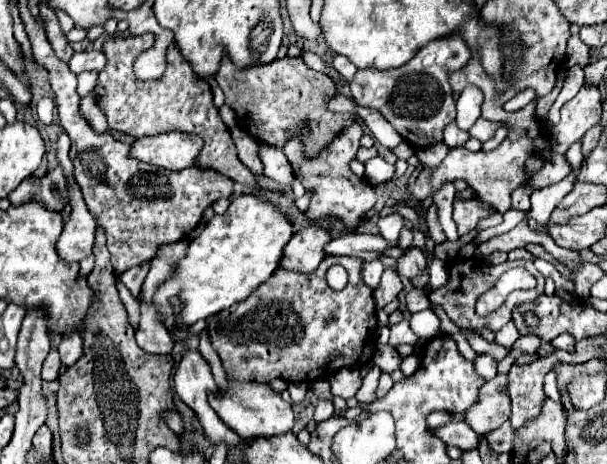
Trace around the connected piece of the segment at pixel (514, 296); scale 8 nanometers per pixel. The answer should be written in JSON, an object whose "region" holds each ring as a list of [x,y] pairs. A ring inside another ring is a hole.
{"region":[[[470,257],[470,259],[466,259],[466,261],[460,261],[460,263],[456,263],[456,265],[450,265],[450,267],[448,267],[448,275],[450,275],[450,277],[448,277],[448,283],[446,283],[444,287],[436,289],[436,291],[430,291],[430,293],[428,293],[428,299],[430,299],[432,307],[442,307],[442,309],[446,311],[446,315],[448,315],[456,325],[460,325],[460,327],[472,327],[472,329],[488,327],[488,329],[492,329],[492,331],[498,331],[500,327],[504,327],[504,325],[510,321],[510,311],[514,309],[516,303],[532,301],[532,299],[536,299],[536,297],[544,291],[544,277],[542,277],[542,273],[536,271],[536,267],[534,267],[532,261],[506,261],[506,263],[500,263],[500,265],[488,265],[488,263],[484,263],[484,261],[476,259],[476,257]],[[518,265],[522,265],[524,269],[528,269],[528,273],[536,277],[538,285],[536,285],[534,289],[512,291],[512,293],[506,297],[506,301],[504,301],[496,311],[492,311],[492,313],[484,315],[484,317],[476,315],[476,311],[474,311],[476,299],[478,299],[484,291],[488,291],[488,289],[498,281],[498,277],[500,277],[504,271],[508,271],[508,269],[512,269],[512,267],[518,267]]]}

